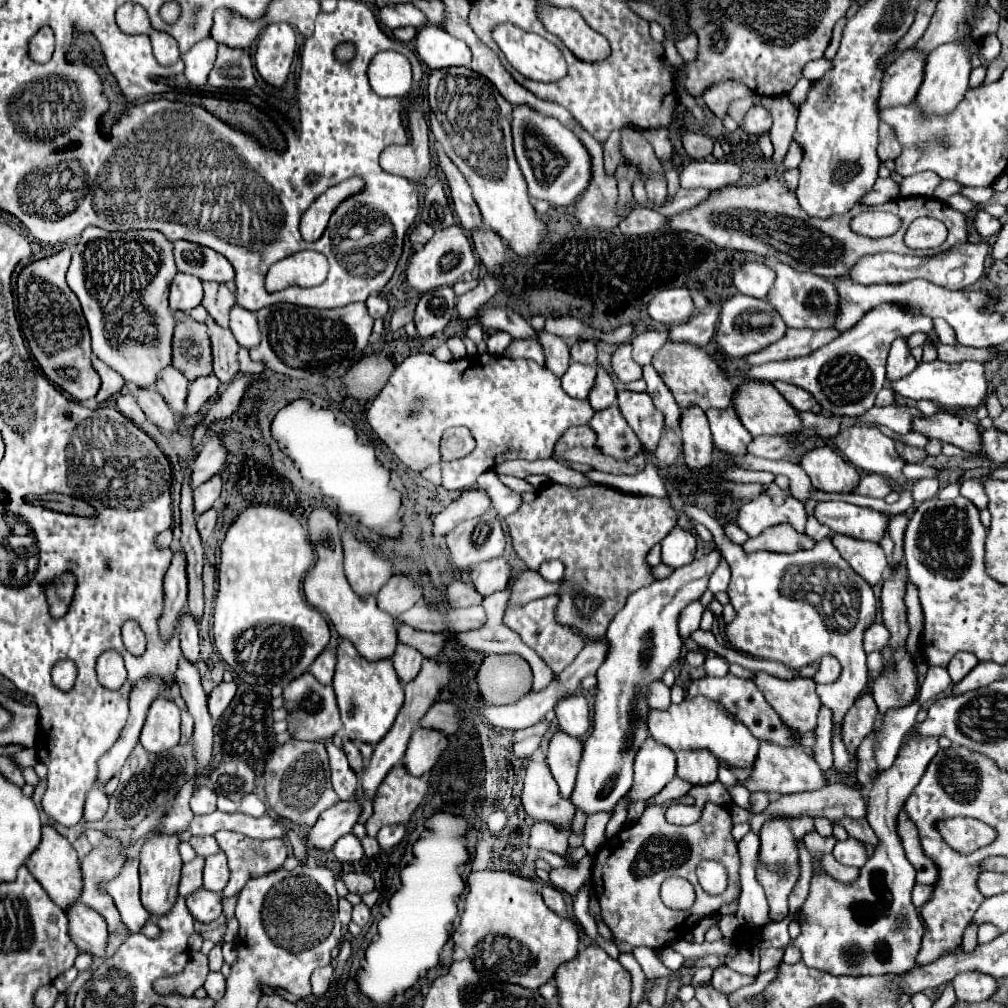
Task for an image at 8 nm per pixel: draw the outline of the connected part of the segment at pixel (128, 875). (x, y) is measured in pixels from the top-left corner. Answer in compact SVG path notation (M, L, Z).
M130 854L130 858L124 862L122 870L114 880L104 884L106 892L112 896L122 922L132 930L138 932L144 922L150 918L146 908L140 902L140 882L138 882L138 854Z

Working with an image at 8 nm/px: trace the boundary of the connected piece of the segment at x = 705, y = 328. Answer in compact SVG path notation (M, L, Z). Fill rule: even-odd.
M708 302L708 306L692 316L684 324L676 324L670 328L670 340L676 342L694 342L700 346L706 346L716 330L716 322L720 320L720 304L718 302Z

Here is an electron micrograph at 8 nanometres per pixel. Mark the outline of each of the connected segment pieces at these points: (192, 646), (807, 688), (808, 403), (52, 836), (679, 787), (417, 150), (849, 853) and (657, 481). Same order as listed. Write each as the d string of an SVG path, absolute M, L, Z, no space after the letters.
M182 616L182 630L180 630L180 648L188 662L196 664L200 654L200 640L198 640L198 628L194 618Z
M758 672L754 684L790 732L806 734L816 730L816 718L822 702L816 694L816 684L812 678L798 676L792 680L780 680Z
M774 382L774 388L800 412L814 412L814 414L822 412L822 406L806 390L798 388L794 384L786 384L786 382Z
M50 826L42 828L42 842L40 842L38 850L30 856L30 862L26 866L28 866L30 874L34 874L34 878L40 882L40 886L48 892L50 900L56 906L66 910L70 904L78 902L78 898L82 894L82 874L80 874L78 854L72 848L72 844L62 834L58 834L54 828L50 828Z
M674 778L658 796L654 796L650 800L650 804L658 804L658 802L666 802L666 800L672 800L672 798L678 798L678 796L684 796L688 794L692 788L692 784L688 784L686 780L680 780L680 778Z
M416 106L408 110L408 120L412 126L410 144L390 145L385 148L380 154L380 166L390 174L398 174L416 184L424 184L432 168L428 126Z
M850 836L848 840L844 840L844 842L836 842L832 854L834 854L836 860L842 862L842 864L862 866L862 864L866 864L866 860L868 860L866 846L864 846L860 840L852 838L852 836Z
M642 450L644 452L644 460L646 460L646 466L642 472L638 474L632 474L632 476L612 476L612 474L606 474L606 472L588 472L586 476L598 484L604 484L604 486L610 486L610 488L616 488L620 492L628 492L628 494L648 494L648 496L656 496L656 498L666 498L666 488L662 484L662 478L658 474L658 468L650 456L648 450Z

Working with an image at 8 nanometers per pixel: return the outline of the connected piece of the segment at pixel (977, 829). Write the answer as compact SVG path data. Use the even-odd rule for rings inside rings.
M952 818L938 824L938 832L948 846L960 854L970 854L988 846L996 838L996 830L976 818Z

